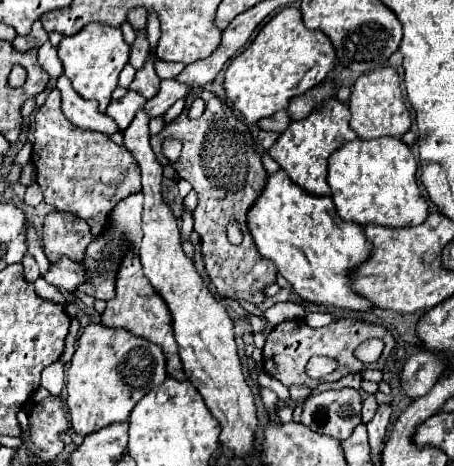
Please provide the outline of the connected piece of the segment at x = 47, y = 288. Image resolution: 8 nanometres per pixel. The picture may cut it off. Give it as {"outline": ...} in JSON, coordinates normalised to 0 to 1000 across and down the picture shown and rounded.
{"outline":[[[88,594],[75,612],[79,612],[79,624],[84,624],[97,642],[110,642],[110,646],[123,646],[123,650],[141,655],[141,637],[137,637],[137,629],[128,624],[128,616],[119,616],[119,612],[101,607],[93,594]]]}

